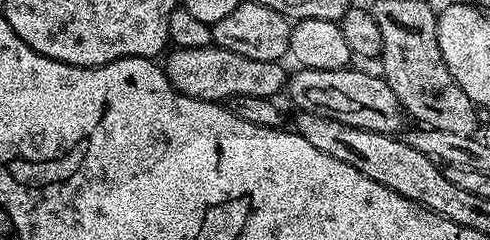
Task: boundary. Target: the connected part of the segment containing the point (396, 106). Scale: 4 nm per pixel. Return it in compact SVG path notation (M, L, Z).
M306 67L294 70L294 75L292 72L287 79L287 96L297 111L335 117L335 121L343 121L343 125L355 125L355 129L367 129L384 135L400 132L403 112L395 93L391 93L391 85L387 85L380 74L353 70L332 71Z

